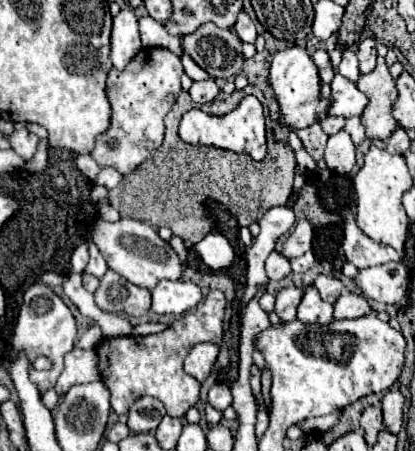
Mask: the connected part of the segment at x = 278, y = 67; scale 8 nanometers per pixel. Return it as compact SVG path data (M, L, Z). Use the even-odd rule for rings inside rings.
M290 46L282 52L276 52L270 66L270 86L276 94L280 108L280 124L290 130L308 128L314 122L320 122L328 116L330 98L322 96L322 82L318 74L318 66L310 58L310 54L300 46Z

